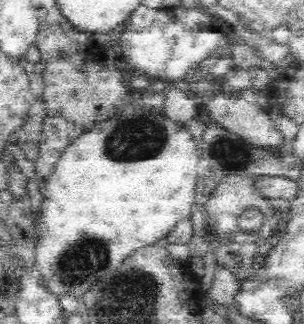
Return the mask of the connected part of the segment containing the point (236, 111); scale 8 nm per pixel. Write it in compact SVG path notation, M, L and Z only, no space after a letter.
M215 91L212 95L205 102L212 122L254 147L276 148L284 144L268 111L245 102L236 93L229 96L225 91Z

